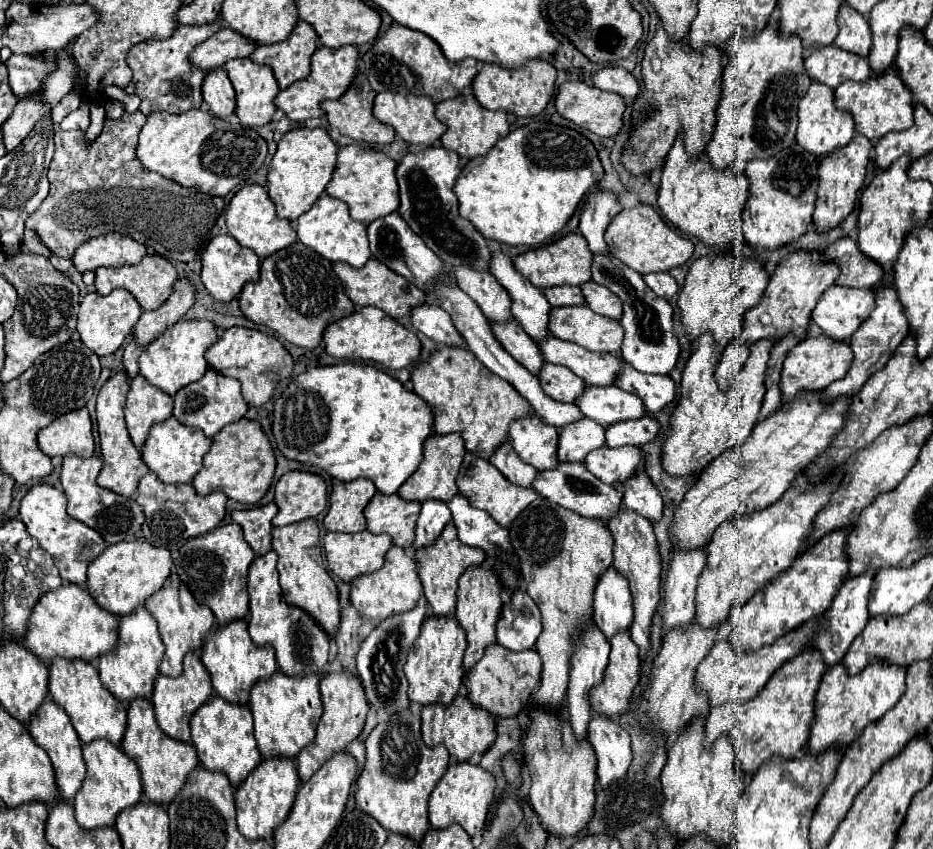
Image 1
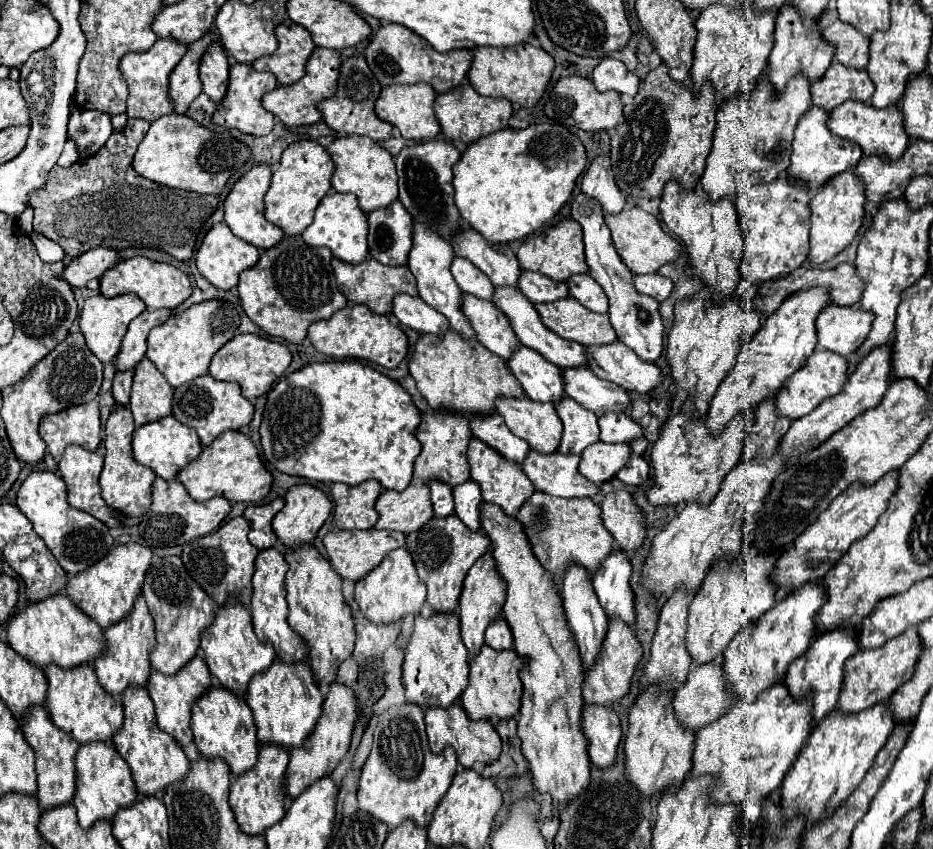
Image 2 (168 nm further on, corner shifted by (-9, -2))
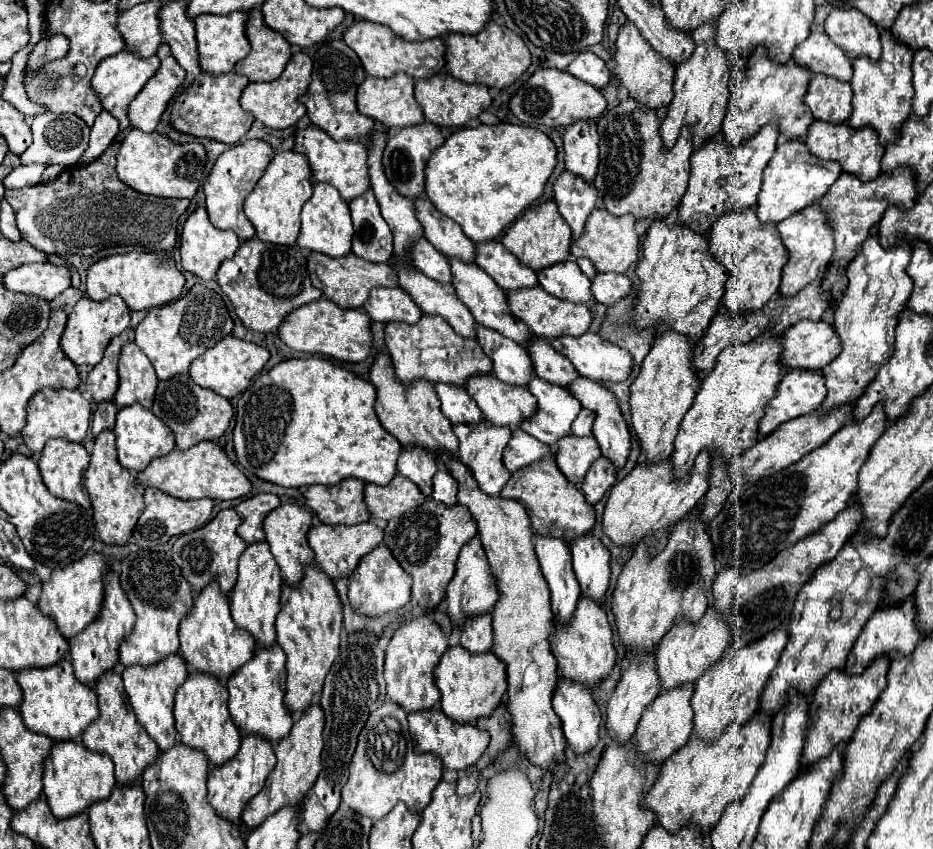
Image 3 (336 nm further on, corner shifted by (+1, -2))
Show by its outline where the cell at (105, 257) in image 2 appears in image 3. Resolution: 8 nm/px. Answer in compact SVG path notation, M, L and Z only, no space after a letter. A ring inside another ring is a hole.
M29 263L5 273L3 285L13 293L35 295L51 301L71 287L71 275L67 267L57 267L51 263Z

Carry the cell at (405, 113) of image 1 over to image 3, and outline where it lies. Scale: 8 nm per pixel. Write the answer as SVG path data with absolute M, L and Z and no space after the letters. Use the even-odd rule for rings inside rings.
M397 73L397 77L387 77L387 79L377 79L377 77L367 75L365 81L357 87L357 109L359 109L359 113L363 113L391 129L419 125L425 121L425 117L413 97L413 85L415 85L415 79L405 73Z

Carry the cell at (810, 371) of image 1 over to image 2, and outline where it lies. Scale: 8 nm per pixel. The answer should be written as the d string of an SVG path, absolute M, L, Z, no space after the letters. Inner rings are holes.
M815 349L813 355L807 359L807 365L783 385L783 389L777 395L777 413L787 415L791 419L799 419L807 413L811 413L823 399L833 397L843 389L847 383L847 373L849 373L849 363L845 357L839 357L835 353L827 353L827 349Z

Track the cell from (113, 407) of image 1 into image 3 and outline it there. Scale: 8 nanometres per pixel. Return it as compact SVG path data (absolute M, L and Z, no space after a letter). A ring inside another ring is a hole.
M111 431L101 433L95 439L91 463L85 471L85 489L93 505L93 519L99 539L105 545L127 545L139 515L143 513L143 487L135 483L135 477L117 463L115 435Z

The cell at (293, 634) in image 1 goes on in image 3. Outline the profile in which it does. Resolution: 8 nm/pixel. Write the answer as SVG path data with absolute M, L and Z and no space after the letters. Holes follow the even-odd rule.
M267 541L251 543L243 551L243 557L239 559L239 577L231 591L231 617L239 629L249 631L255 641L263 647L271 647L275 643L275 617L281 609L279 597L281 597L281 571L275 561L275 557L269 551Z

